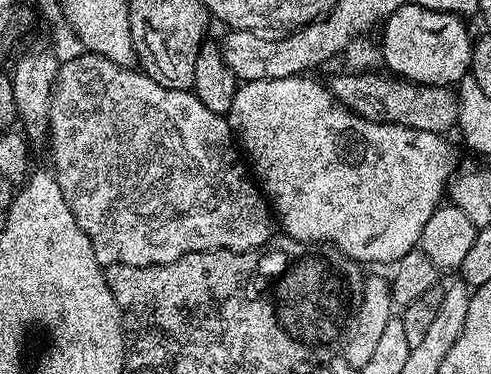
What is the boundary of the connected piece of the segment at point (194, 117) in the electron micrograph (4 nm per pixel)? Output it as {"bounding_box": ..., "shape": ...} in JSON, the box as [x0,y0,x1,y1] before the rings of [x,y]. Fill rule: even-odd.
{"bounding_box":[48,52,273,267],"shape":[[[85,52],[76,60],[66,60],[60,63],[60,71],[56,77],[56,90],[52,94],[52,111],[48,117],[48,129],[50,139],[52,138],[52,163],[50,166],[58,180],[58,188],[62,188],[62,196],[66,196],[66,204],[70,204],[70,212],[74,212],[74,220],[78,220],[78,228],[82,228],[82,232],[86,232],[86,236],[90,236],[90,244],[94,244],[94,256],[100,266],[105,267],[110,264],[157,266],[178,260],[190,252],[259,250],[261,246],[267,246],[273,237],[273,211],[259,185],[254,181],[253,175],[234,141],[227,117],[210,112],[210,108],[206,108],[206,104],[202,104],[202,100],[198,100],[191,90],[170,90],[168,87],[158,84],[151,73],[149,75],[139,74],[136,68],[119,66],[114,64],[114,60],[106,60],[97,54]]]}

